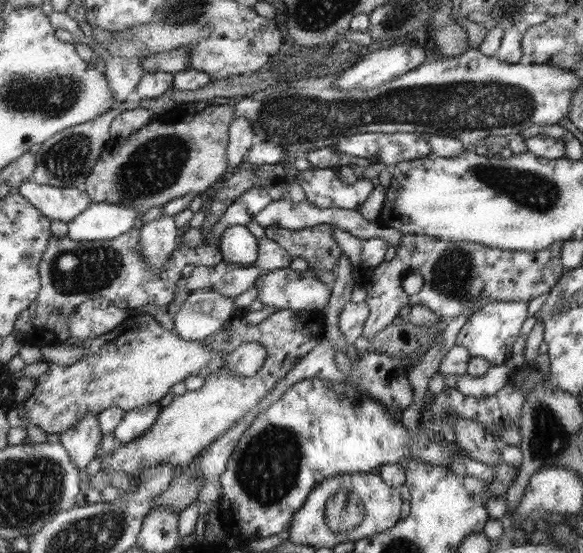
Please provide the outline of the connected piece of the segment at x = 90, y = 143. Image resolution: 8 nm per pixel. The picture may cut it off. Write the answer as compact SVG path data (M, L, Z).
M124 100L101 115L97 119L87 121L80 125L74 125L64 132L57 133L49 140L42 143L42 147L36 152L36 167L32 180L40 185L52 187L85 189L85 179L90 175L92 167L98 161L105 146L112 141L109 129L113 119L118 117L123 110L130 109L132 100Z

